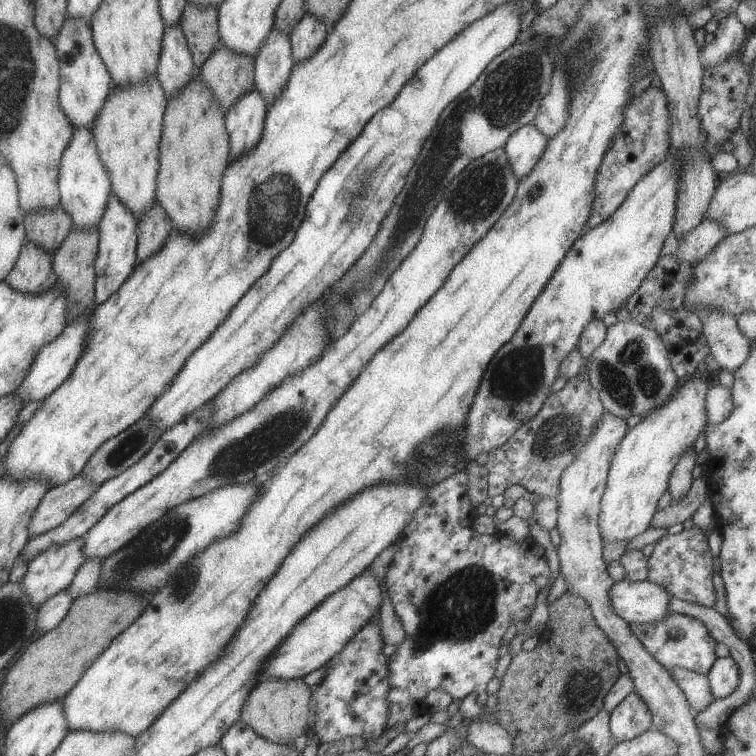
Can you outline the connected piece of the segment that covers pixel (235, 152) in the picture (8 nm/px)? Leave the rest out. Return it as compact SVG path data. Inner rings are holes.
M251 88L251 92L239 96L226 110L224 126L232 160L241 158L259 142L266 108L263 94L259 94L257 88Z

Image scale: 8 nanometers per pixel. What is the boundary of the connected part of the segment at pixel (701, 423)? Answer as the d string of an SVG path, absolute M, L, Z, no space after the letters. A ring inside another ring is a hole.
M687 378L687 381L675 390L671 400L653 408L633 427L629 428L625 436L619 441L615 454L611 459L606 476L605 490L601 495L600 511L598 514L598 528L604 541L631 540L641 532L645 532L651 524L660 496L667 491L668 478L679 456L687 452L687 448L694 448L697 436L704 431L707 424L707 414L703 400L707 394L707 382L699 378Z

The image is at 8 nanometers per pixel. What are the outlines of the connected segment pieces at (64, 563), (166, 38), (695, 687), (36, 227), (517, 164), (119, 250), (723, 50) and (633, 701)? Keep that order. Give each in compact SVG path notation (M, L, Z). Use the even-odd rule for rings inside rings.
M82 537L67 540L65 544L49 546L47 550L43 550L43 552L40 552L35 558L26 563L27 572L25 572L23 580L20 580L23 594L27 596L33 606L41 606L43 601L47 600L49 596L65 590L71 584L77 569L83 564L84 560Z
M178 23L165 26L160 49L155 72L163 94L166 98L171 98L177 94L177 90L189 84L196 70L186 38Z
M679 666L667 668L671 680L679 686L685 695L687 702L694 714L707 708L707 704L714 699L709 690L709 683L706 675L700 675Z
M60 206L43 208L39 212L24 214L24 233L29 240L43 248L45 252L53 253L71 230L71 220Z
M532 124L521 126L507 137L503 150L517 182L533 170L543 154L546 141L547 138Z
M109 192L107 204L103 208L103 216L99 218L98 224L98 249L94 262L94 302L105 302L113 292L115 292L127 276L131 276L133 268L137 264L136 258L136 226L138 219L134 216L129 208L117 200L113 192Z
M726 10L726 16L718 20L713 41L701 48L700 61L705 68L711 68L723 62L733 52L742 50L748 35L740 20L735 16L735 10Z
M635 692L625 696L609 714L608 727L616 742L627 742L653 727L649 707Z

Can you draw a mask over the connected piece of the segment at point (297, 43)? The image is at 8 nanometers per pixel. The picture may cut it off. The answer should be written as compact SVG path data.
M305 12L290 32L291 58L294 62L305 60L313 54L327 34L326 26L317 16Z

